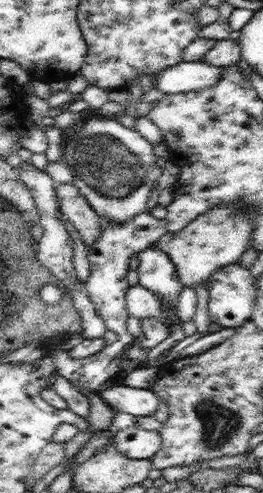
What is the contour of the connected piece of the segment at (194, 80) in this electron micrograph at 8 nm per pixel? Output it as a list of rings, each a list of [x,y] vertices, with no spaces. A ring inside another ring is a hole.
[[[178,62],[162,68],[154,76],[156,90],[164,94],[180,94],[180,92],[196,92],[206,86],[214,86],[222,76],[222,70],[204,62]]]

